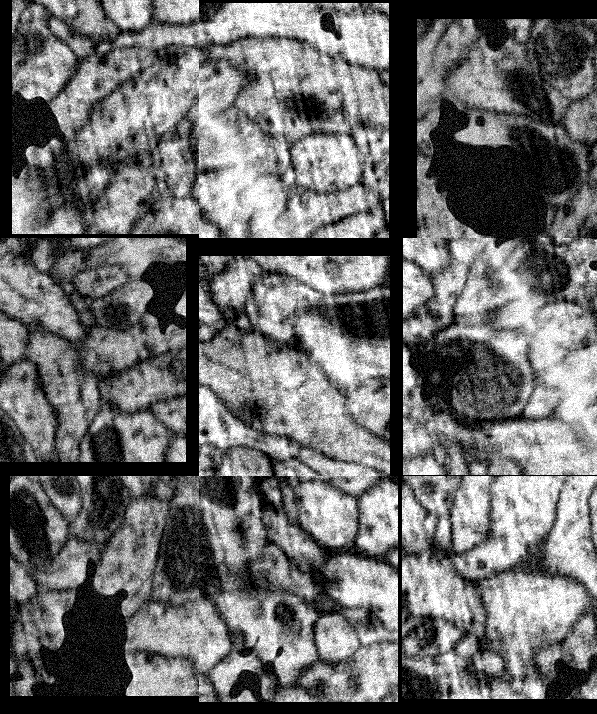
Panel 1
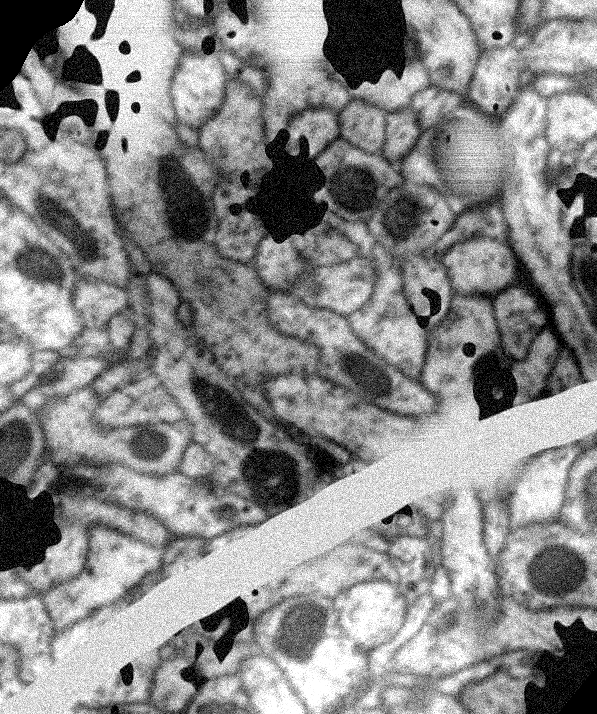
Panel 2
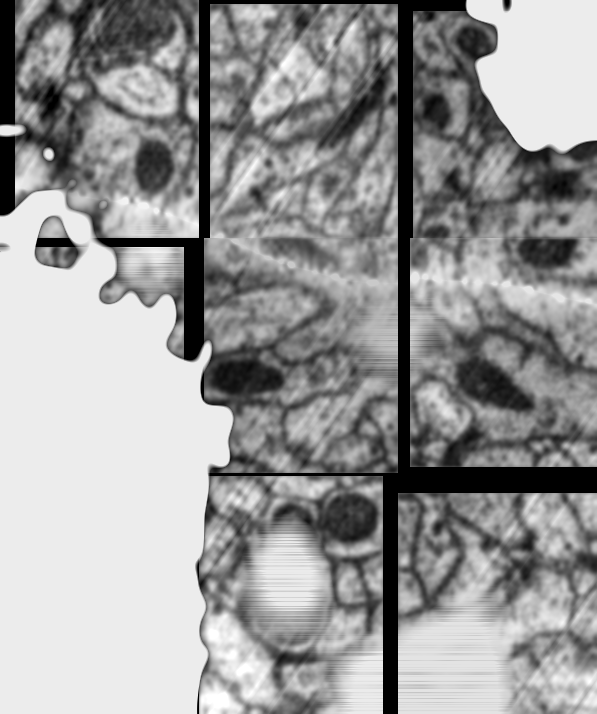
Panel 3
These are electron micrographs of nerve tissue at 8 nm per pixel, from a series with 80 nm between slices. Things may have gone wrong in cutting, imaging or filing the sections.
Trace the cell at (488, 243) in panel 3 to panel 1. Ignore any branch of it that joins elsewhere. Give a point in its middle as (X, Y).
(230, 288)

